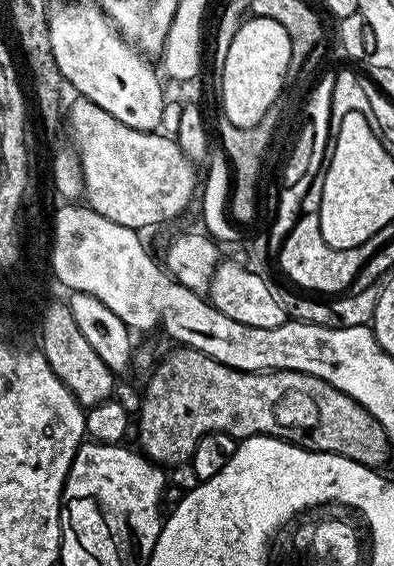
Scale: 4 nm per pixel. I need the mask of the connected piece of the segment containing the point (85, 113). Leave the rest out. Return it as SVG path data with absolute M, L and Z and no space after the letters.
M76 97L74 101L66 107L65 126L71 129L70 145L83 173L86 205L92 210L125 228L143 232L146 226L177 217L191 197L196 197L196 167L181 152L174 137L129 128L88 98Z

